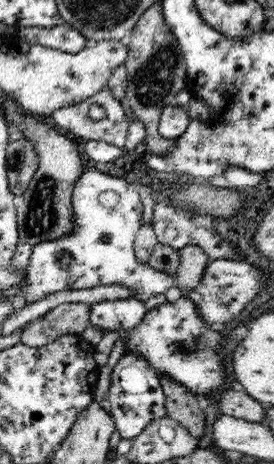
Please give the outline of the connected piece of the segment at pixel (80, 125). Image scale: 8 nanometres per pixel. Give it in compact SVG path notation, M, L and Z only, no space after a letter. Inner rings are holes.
M109 89L100 90L97 94L90 96L82 103L61 108L53 113L49 121L61 132L71 131L75 136L80 137L83 141L98 140L108 142L125 150L124 146L127 142L127 135L130 123L126 120L124 107L113 95ZM93 104L98 104L105 111L105 118L101 120L93 120L89 116L89 110Z

